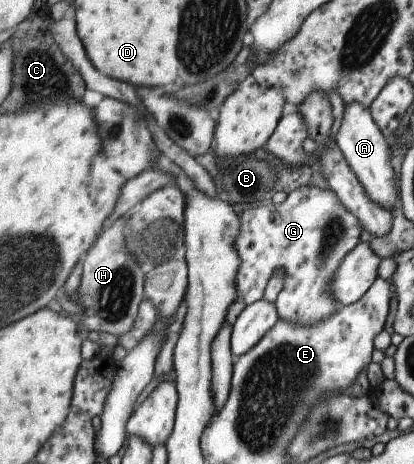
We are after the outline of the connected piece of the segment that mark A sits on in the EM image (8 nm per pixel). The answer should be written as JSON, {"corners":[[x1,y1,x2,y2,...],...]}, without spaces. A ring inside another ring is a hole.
{"corners":[[357,101,343,103,340,125,335,135,335,142,342,152,346,163,362,184,366,195,388,211,394,205,396,189,394,189,394,177,390,167,390,151,381,130,374,123,371,113]]}

